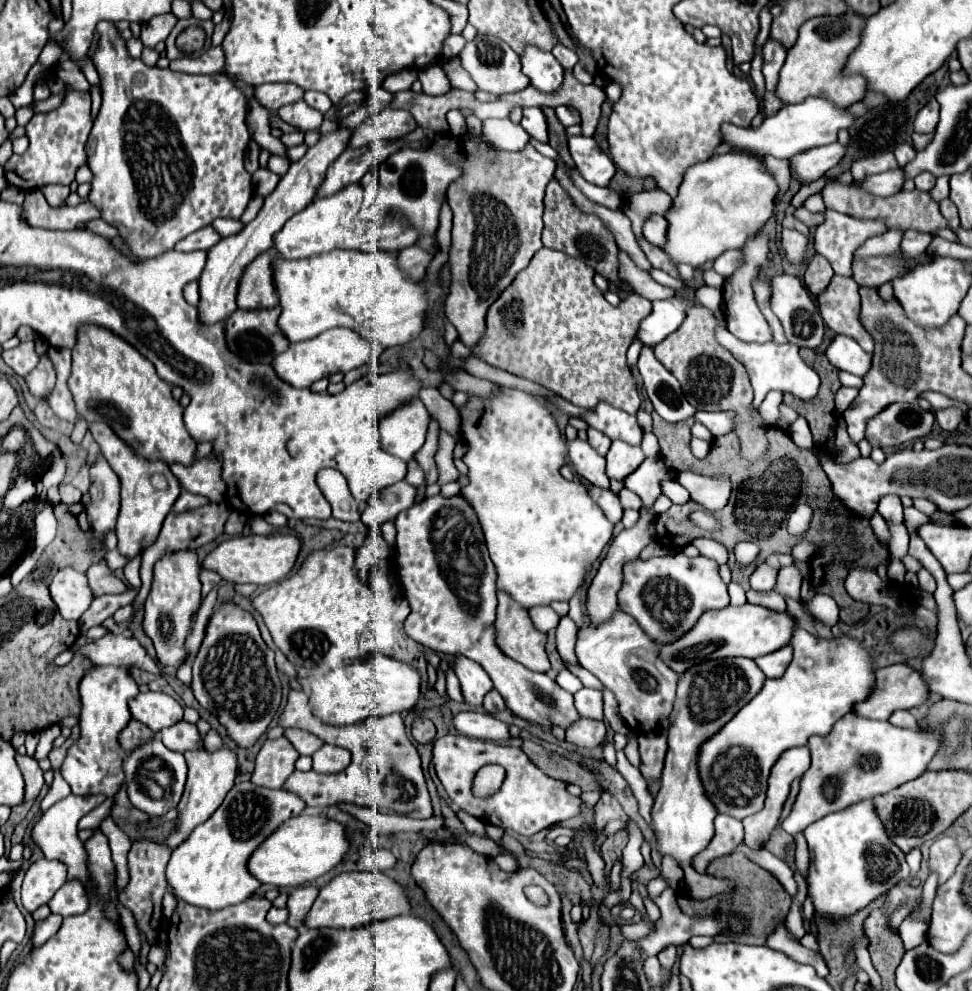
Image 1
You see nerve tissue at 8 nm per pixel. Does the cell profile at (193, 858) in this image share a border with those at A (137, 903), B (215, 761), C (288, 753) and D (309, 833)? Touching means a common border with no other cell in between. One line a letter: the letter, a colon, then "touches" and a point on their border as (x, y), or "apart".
A: touches (166, 868)
B: touches (206, 820)
C: touches (264, 786)
D: touches (263, 843)

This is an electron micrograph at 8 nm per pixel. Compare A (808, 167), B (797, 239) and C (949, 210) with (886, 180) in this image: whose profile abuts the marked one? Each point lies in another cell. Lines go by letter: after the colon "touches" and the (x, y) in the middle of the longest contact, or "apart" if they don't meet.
A: apart
B: apart
C: apart

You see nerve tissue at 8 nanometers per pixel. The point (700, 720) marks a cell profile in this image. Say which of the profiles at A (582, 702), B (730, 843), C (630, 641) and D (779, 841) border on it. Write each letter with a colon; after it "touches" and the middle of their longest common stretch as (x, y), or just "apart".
A: apart
B: touches (709, 841)
C: touches (675, 696)
D: apart

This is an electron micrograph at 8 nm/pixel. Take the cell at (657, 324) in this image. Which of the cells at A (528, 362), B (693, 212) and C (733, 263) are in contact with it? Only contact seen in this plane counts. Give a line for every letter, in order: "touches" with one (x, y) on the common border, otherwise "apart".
A: touches (644, 318)
B: apart
C: apart

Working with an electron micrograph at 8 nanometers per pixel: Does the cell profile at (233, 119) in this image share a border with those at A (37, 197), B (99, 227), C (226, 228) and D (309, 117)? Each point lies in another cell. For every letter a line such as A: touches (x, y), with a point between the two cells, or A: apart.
A: touches (98, 207)
B: touches (112, 225)
C: touches (224, 217)
D: apart

